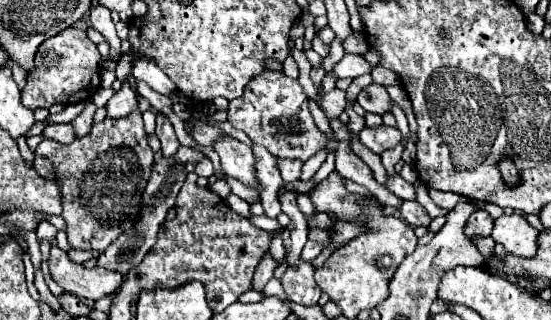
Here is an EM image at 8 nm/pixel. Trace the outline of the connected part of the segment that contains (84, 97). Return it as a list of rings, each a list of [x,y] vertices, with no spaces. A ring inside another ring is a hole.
[[[68,27],[62,33],[50,37],[38,47],[36,67],[26,77],[26,87],[22,89],[22,105],[28,109],[52,107],[54,103],[72,105],[88,101],[100,87],[100,53],[96,45],[86,37],[86,31],[80,27]]]

